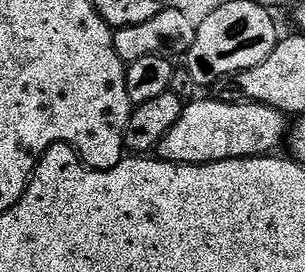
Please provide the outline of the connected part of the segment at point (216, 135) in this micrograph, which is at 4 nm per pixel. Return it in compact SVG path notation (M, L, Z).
M199 100L196 104L188 103L183 109L181 118L169 130L169 134L160 142L157 149L158 159L166 160L168 164L212 164L213 162L225 162L226 160L248 160L251 156L265 156L276 151L275 147L284 143L289 132L289 120L284 113L276 111L275 108L266 108L263 104L253 104L250 102L227 102L231 104L221 104L217 100Z

